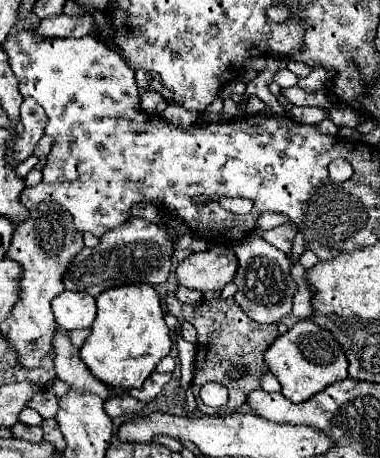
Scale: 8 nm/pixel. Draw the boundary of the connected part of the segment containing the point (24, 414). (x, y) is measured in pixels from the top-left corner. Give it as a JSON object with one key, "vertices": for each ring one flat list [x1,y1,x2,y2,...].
{"vertices":[[23,408,21,412,19,412,19,420,23,422,23,424,29,424,29,426,35,426,35,424,41,424,41,416,33,410,33,408]]}

